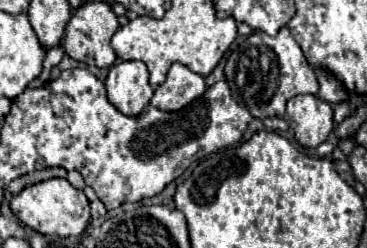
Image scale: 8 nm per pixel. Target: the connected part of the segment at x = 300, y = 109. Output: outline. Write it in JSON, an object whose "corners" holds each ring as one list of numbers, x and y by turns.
{"corners":[[296,95,286,105,286,121,302,147,318,147,334,129,332,105,316,95]]}

